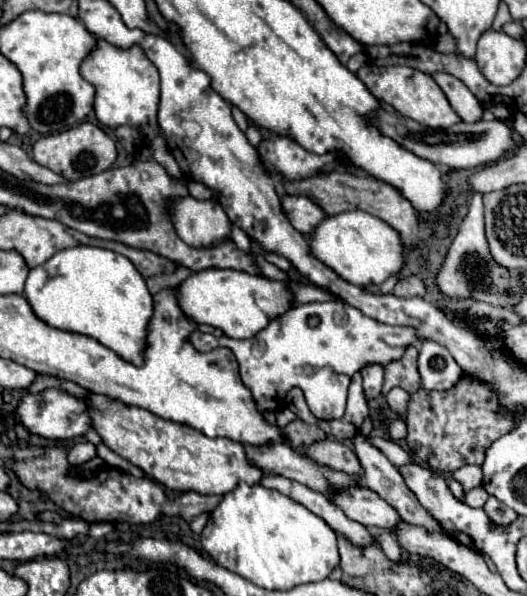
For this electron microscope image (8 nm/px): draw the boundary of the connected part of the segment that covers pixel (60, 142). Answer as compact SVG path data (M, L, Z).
M81 123L79 127L67 129L63 133L41 137L33 145L33 159L39 165L63 175L67 181L77 181L81 177L97 175L97 173L109 169L117 159L117 149L115 149L115 141L111 137L107 137L105 131L101 131L97 125Z

